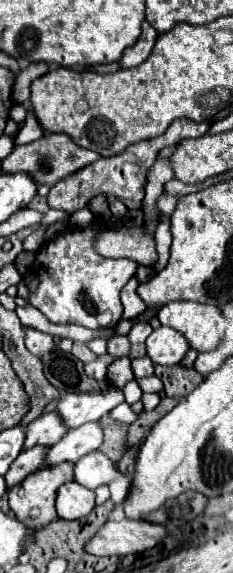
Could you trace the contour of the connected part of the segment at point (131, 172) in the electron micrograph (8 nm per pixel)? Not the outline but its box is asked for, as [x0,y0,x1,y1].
[46,121,210,213]

